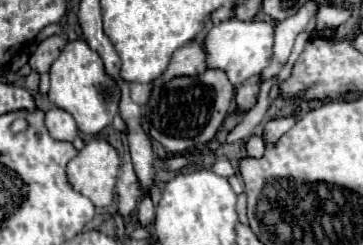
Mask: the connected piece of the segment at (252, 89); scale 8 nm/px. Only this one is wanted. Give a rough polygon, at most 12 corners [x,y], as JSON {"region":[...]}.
{"region":[[259,76],[237,88],[237,108],[247,112],[257,104]]}

